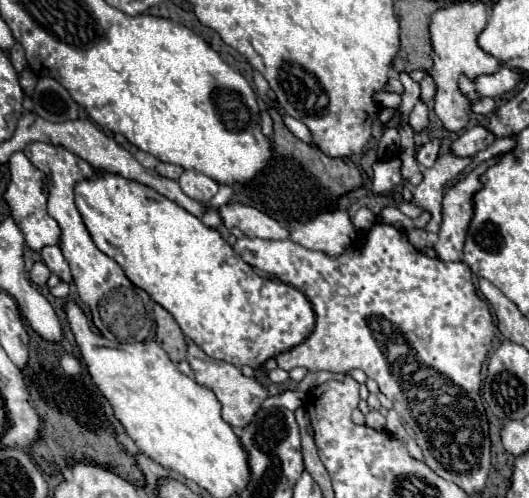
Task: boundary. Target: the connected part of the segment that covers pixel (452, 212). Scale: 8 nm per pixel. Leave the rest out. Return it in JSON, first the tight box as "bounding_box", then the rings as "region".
{"bounding_box":[434,154,502,262],"region":[[[502,154],[482,162],[472,172],[468,172],[460,182],[456,182],[452,188],[448,188],[444,196],[444,220],[438,232],[438,242],[434,244],[434,250],[440,260],[444,262],[456,262],[462,260],[462,248],[464,238],[472,220],[474,202],[472,196],[482,188],[480,176],[494,164],[498,164]]]}

